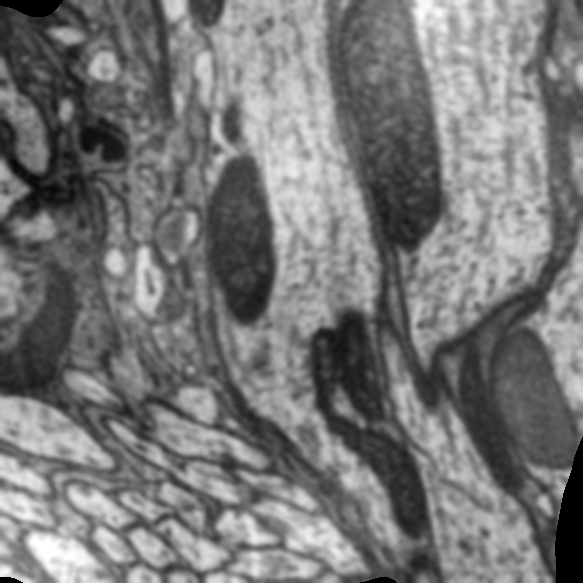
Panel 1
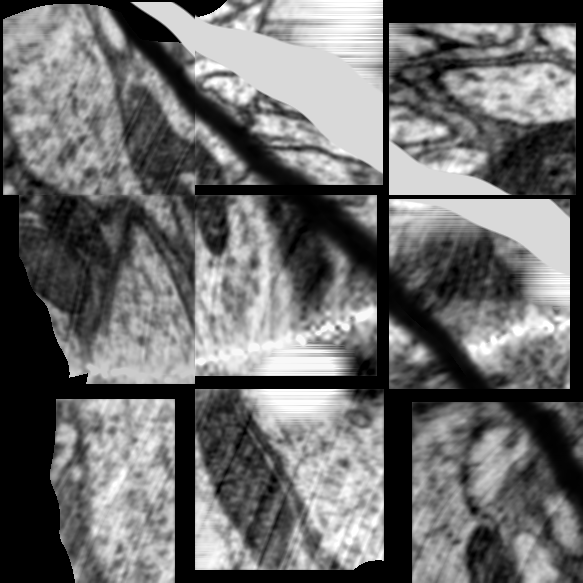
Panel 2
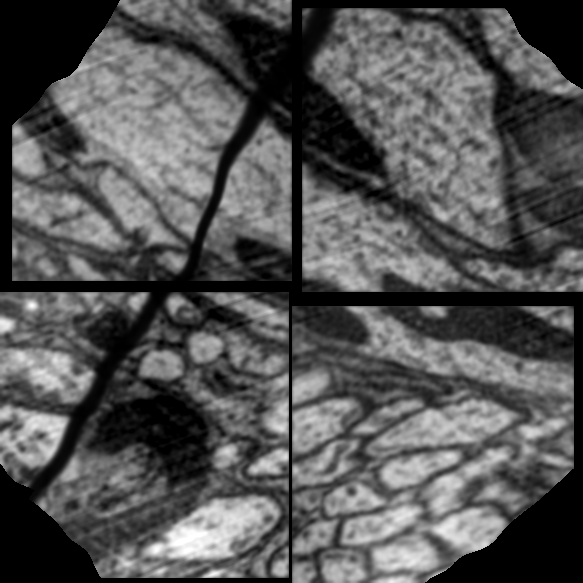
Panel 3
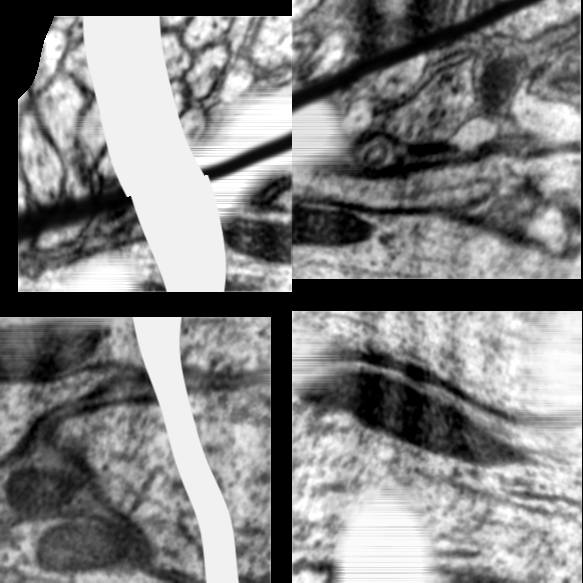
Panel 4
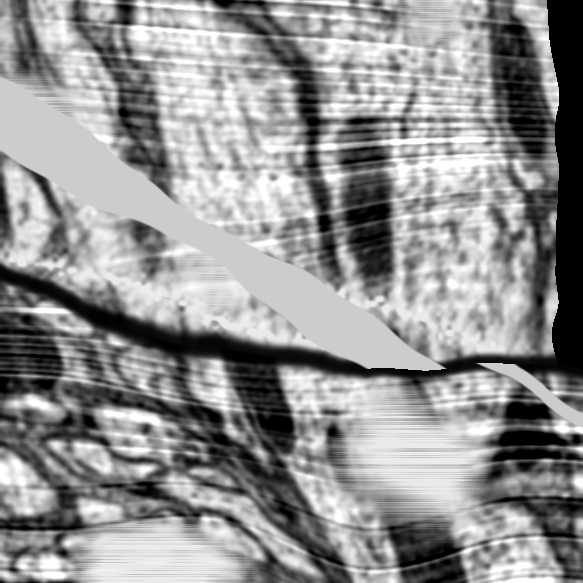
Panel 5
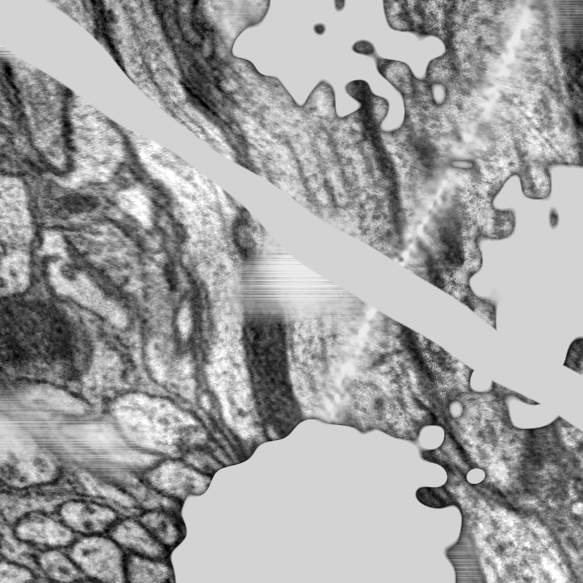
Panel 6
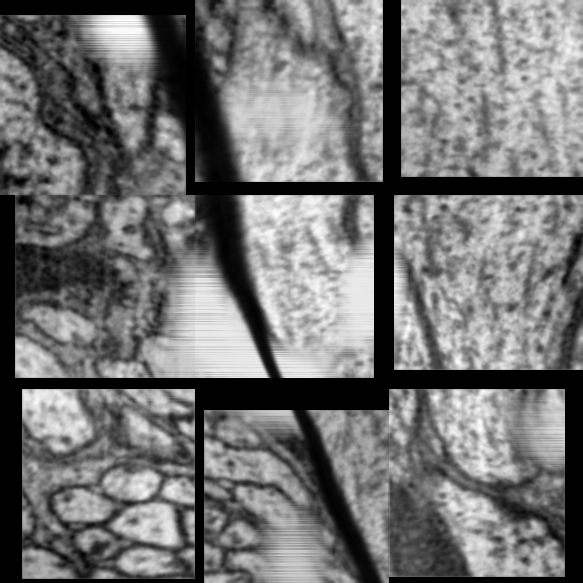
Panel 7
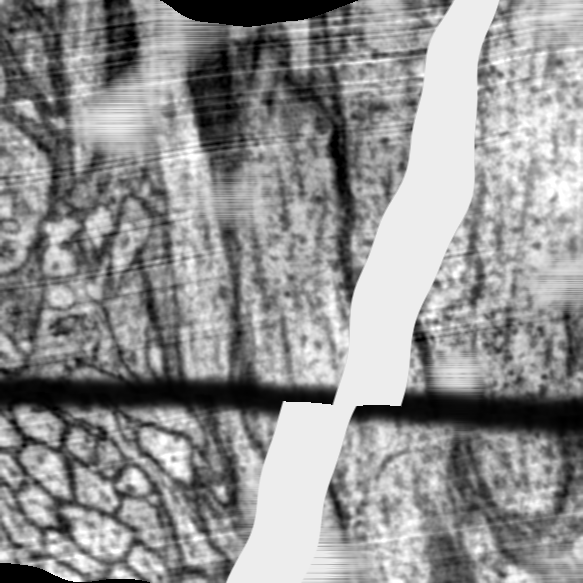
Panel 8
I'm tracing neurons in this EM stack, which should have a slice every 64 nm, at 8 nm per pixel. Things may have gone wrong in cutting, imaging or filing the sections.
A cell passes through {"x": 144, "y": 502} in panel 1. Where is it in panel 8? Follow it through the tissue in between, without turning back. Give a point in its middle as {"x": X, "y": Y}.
{"x": 37, "y": 423}

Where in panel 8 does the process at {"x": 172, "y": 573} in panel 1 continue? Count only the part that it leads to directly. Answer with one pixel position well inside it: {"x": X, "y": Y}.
{"x": 88, "y": 488}

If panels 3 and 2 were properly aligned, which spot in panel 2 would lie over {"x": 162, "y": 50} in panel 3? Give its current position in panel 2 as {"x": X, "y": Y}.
{"x": 333, "y": 546}

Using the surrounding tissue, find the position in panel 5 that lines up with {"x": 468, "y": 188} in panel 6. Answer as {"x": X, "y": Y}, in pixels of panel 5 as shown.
{"x": 399, "y": 217}

